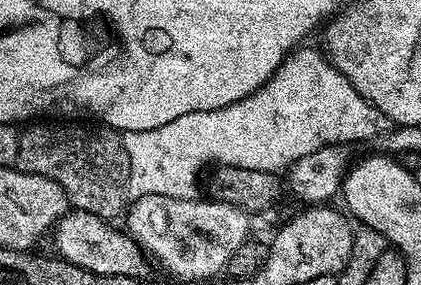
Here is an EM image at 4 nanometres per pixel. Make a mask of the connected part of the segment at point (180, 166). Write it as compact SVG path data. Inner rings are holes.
M303 45L292 51L291 54L288 55L286 61L279 66L277 73L273 73L273 77L269 77L269 81L265 81L265 85L261 89L257 89L252 95L245 97L241 101L230 103L221 109L185 113L185 117L177 117L177 121L169 121L169 125L161 125L157 129L122 132L125 153L129 153L129 173L131 174L131 180L127 182L128 192L135 197L141 195L160 195L161 197L169 197L170 199L194 199L197 195L195 186L197 186L198 183L200 186L201 183L201 175L199 179L199 170L201 170L206 163L211 163L210 165L240 167L241 169L261 169L262 171L279 173L290 167L292 163L295 163L301 157L305 157L309 153L313 153L322 147L352 145L351 143L363 143L366 139L375 141L378 140L383 132L392 130L393 124L390 119L385 117L385 113L381 113L381 109L377 109L373 106L368 99L363 99L361 93L357 93L357 89L353 89L351 82L332 65L331 60L327 58L322 50L314 51L313 48L307 46L308 45Z

